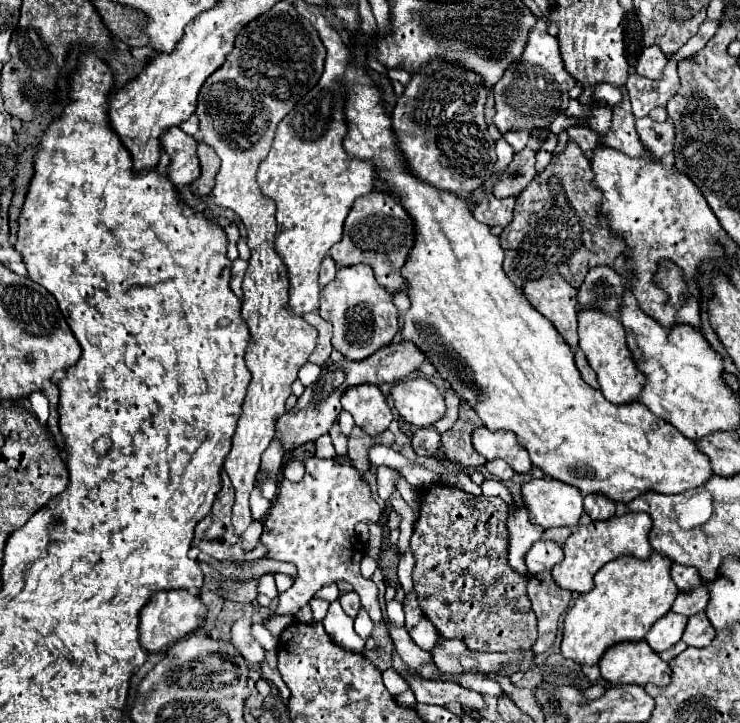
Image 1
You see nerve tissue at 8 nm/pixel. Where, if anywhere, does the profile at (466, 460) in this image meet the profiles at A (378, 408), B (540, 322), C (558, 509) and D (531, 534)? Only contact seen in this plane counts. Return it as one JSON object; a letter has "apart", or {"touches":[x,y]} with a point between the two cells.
{"A":"apart","B":{"touches":[475,411]},"C":"apart","D":"apart"}

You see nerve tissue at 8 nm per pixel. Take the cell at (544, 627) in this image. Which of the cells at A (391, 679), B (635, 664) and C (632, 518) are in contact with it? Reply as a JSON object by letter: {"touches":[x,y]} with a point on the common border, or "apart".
{"A":"apart","B":"apart","C":{"touches":[559,584]}}

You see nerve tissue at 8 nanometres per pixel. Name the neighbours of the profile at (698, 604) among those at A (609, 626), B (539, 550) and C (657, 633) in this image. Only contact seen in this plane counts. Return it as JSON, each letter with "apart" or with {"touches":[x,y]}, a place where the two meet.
{"A":{"touches":[674,600]},"B":"apart","C":{"touches":[679,613]}}

